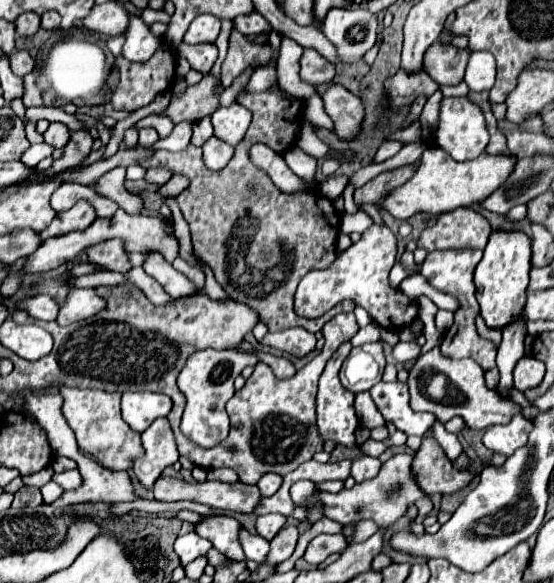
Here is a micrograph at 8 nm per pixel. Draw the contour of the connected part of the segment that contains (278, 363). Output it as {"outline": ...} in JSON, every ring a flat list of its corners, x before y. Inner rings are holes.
{"outline":[[258,353,258,357,260,357,266,365,270,365,270,369,274,371,274,375,276,375,278,379,286,379,286,377,292,377,292,375,296,373,294,365,292,365,288,359,284,359,284,357,274,357,274,355,268,355,268,353]]}

